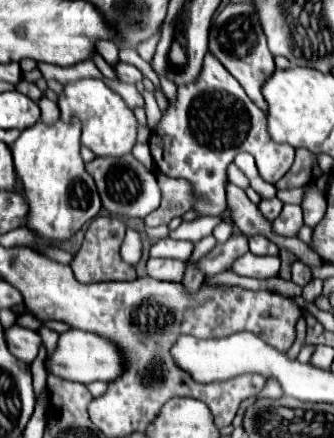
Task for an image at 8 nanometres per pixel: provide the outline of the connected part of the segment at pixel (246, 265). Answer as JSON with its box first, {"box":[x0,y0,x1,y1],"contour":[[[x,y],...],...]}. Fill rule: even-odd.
{"box":[233,252,279,278],"contour":[[[247,252],[233,262],[233,272],[253,278],[275,278],[279,274],[279,266],[279,256],[257,256],[253,252]]]}

